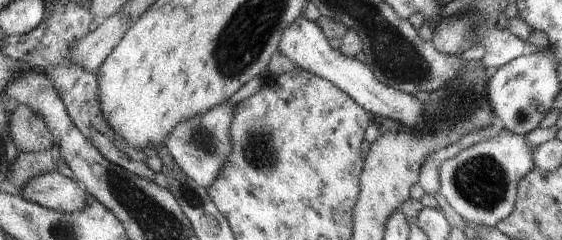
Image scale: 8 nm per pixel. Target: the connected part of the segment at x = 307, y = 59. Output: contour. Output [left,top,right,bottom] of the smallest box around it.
[280,16,424,128]

